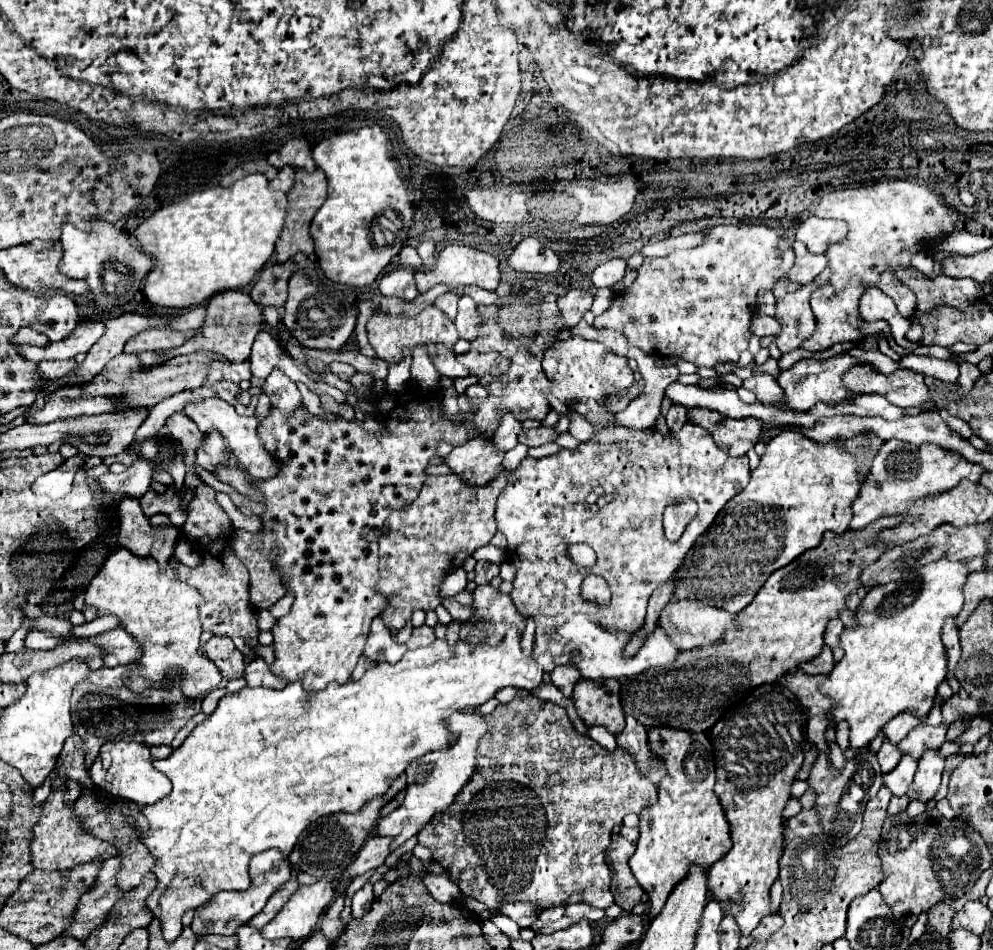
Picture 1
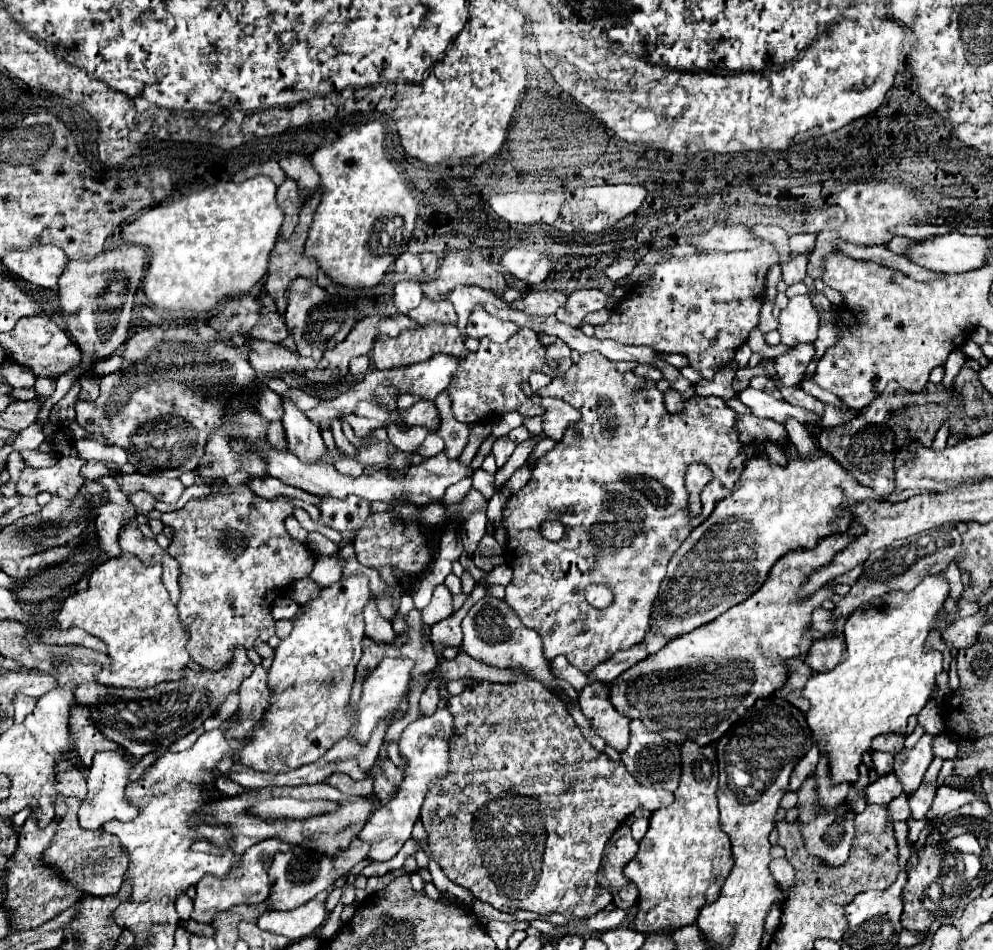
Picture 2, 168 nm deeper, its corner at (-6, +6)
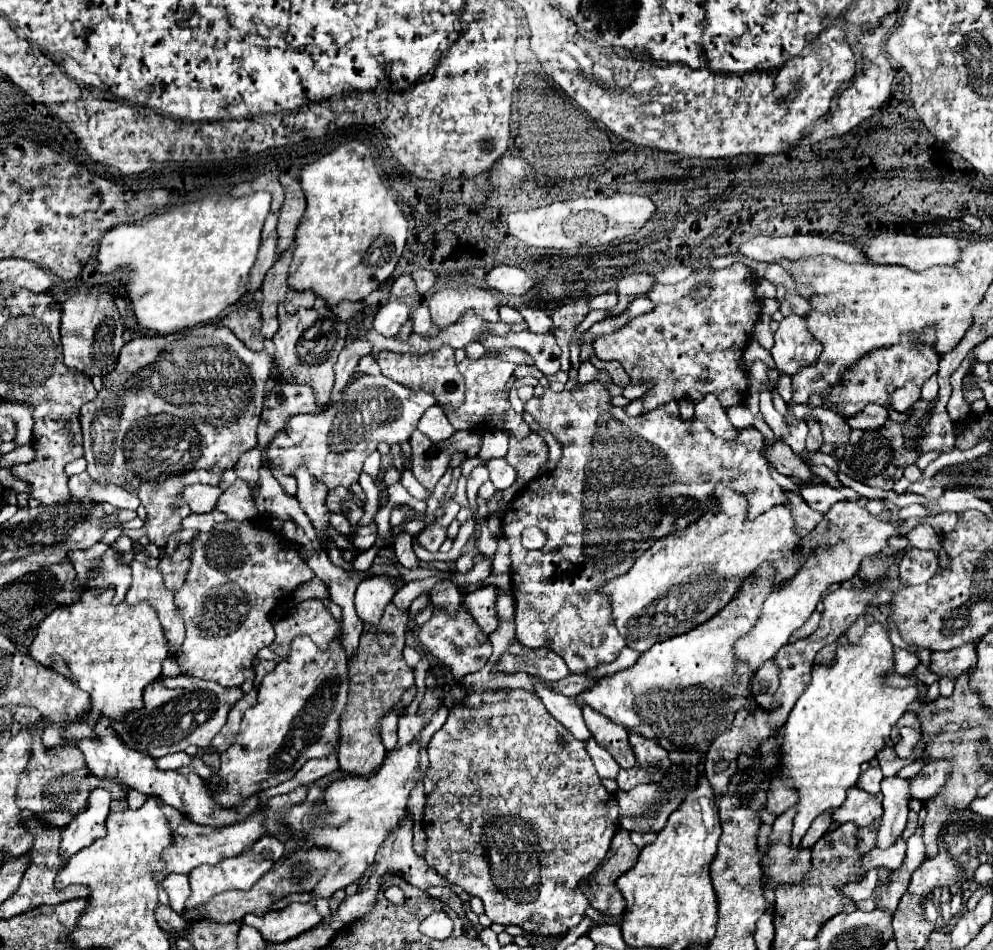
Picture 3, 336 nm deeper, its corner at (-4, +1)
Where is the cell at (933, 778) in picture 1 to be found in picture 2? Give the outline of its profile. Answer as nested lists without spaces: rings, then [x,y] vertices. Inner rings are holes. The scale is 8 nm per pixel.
[[[922,782],[920,788],[910,794],[910,810],[912,810],[912,818],[924,818],[926,812],[932,806],[932,800],[936,796],[936,782]]]

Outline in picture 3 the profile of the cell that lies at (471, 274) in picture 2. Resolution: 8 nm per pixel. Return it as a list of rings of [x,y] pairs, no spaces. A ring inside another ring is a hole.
[[[444,287],[426,301],[430,307],[432,323],[438,329],[446,329],[456,323],[466,311],[474,311],[484,321],[498,321],[498,303],[490,291],[468,287],[468,289],[452,289]]]

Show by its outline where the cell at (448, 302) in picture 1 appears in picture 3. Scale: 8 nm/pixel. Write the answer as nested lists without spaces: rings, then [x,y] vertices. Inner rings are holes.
[[[426,305],[416,307],[412,313],[412,319],[414,319],[414,333],[418,333],[422,337],[436,337],[438,335],[438,327],[432,327],[432,319],[428,315]]]

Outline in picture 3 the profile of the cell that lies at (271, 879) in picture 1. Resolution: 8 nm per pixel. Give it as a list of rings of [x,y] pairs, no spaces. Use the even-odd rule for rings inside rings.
[[[264,835],[260,837],[252,847],[248,847],[248,851],[242,851],[240,855],[232,857],[232,859],[224,859],[220,861],[218,865],[214,867],[208,867],[208,865],[200,865],[196,869],[192,869],[188,873],[190,877],[190,897],[186,901],[186,909],[194,909],[198,907],[200,903],[206,903],[210,897],[218,895],[218,893],[224,893],[224,891],[232,891],[232,889],[250,889],[264,873],[268,873],[272,869],[272,865],[284,857],[286,853],[286,845],[280,843],[276,837],[270,837],[270,835]]]

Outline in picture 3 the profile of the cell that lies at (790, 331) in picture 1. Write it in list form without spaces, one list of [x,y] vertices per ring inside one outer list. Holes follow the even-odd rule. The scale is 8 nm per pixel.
[[[788,315],[780,321],[774,341],[772,357],[776,367],[786,375],[794,375],[800,367],[816,363],[822,353],[820,343],[806,329],[804,317],[798,315]]]

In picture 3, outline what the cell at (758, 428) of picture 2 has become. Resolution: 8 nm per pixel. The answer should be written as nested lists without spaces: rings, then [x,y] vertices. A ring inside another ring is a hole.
[[[776,439],[772,445],[766,445],[764,455],[770,465],[774,465],[782,475],[798,479],[802,485],[808,485],[814,481],[814,475],[810,467],[800,459],[800,455],[792,453],[786,443]]]

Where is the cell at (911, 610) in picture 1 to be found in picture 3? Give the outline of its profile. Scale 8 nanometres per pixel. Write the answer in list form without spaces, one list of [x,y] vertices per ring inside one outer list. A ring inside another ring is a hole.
[[[872,623],[858,645],[838,647],[834,665],[814,665],[812,683],[796,701],[782,731],[780,777],[790,779],[790,787],[798,791],[794,837],[790,847],[798,847],[810,823],[844,803],[846,791],[856,785],[860,765],[872,761],[886,745],[890,729],[904,715],[908,703],[918,695],[916,687],[886,687],[882,675],[892,669],[894,647],[888,631]]]

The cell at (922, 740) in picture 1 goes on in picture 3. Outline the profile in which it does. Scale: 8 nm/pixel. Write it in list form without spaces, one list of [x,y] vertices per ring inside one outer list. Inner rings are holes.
[[[884,779],[884,815],[878,829],[876,847],[888,849],[904,831],[908,817],[908,779]]]

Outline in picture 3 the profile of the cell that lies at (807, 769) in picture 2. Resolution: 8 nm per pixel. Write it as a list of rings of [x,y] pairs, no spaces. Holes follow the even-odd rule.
[[[774,777],[772,785],[768,789],[768,801],[766,801],[766,811],[770,811],[772,815],[782,815],[784,811],[788,811],[790,807],[796,805],[796,793],[786,787],[784,779]]]

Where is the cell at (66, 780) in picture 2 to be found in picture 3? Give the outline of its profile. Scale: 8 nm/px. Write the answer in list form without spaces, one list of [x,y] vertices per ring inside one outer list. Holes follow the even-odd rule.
[[[40,737],[32,739],[32,759],[26,771],[20,775],[18,785],[18,807],[28,809],[44,827],[62,829],[66,827],[80,811],[86,809],[88,797],[94,789],[106,789],[112,795],[112,801],[126,801],[128,785],[116,779],[100,779],[92,775],[84,763],[84,755],[74,745],[60,745],[54,749],[44,749]]]

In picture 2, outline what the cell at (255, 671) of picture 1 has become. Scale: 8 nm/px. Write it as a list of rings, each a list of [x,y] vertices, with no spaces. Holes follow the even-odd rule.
[[[258,664],[254,672],[242,682],[238,692],[242,706],[242,722],[238,724],[238,730],[234,730],[234,734],[242,736],[254,728],[258,718],[262,718],[262,712],[268,708],[268,698],[272,696],[268,688],[268,674],[262,664]]]

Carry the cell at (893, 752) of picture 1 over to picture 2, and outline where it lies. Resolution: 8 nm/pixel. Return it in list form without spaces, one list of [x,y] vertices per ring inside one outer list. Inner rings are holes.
[[[874,752],[872,762],[874,762],[874,768],[880,776],[890,774],[894,770],[894,754],[890,754],[890,752]]]

